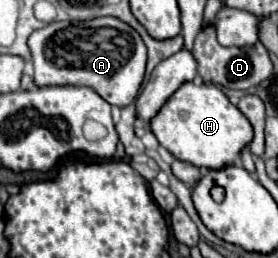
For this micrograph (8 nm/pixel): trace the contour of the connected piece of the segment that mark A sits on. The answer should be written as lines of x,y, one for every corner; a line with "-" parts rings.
97,17
91,21
55,21
29,37
33,55
33,81
37,87
87,85
107,103
125,107
135,101
143,75
147,49
139,33
117,17

